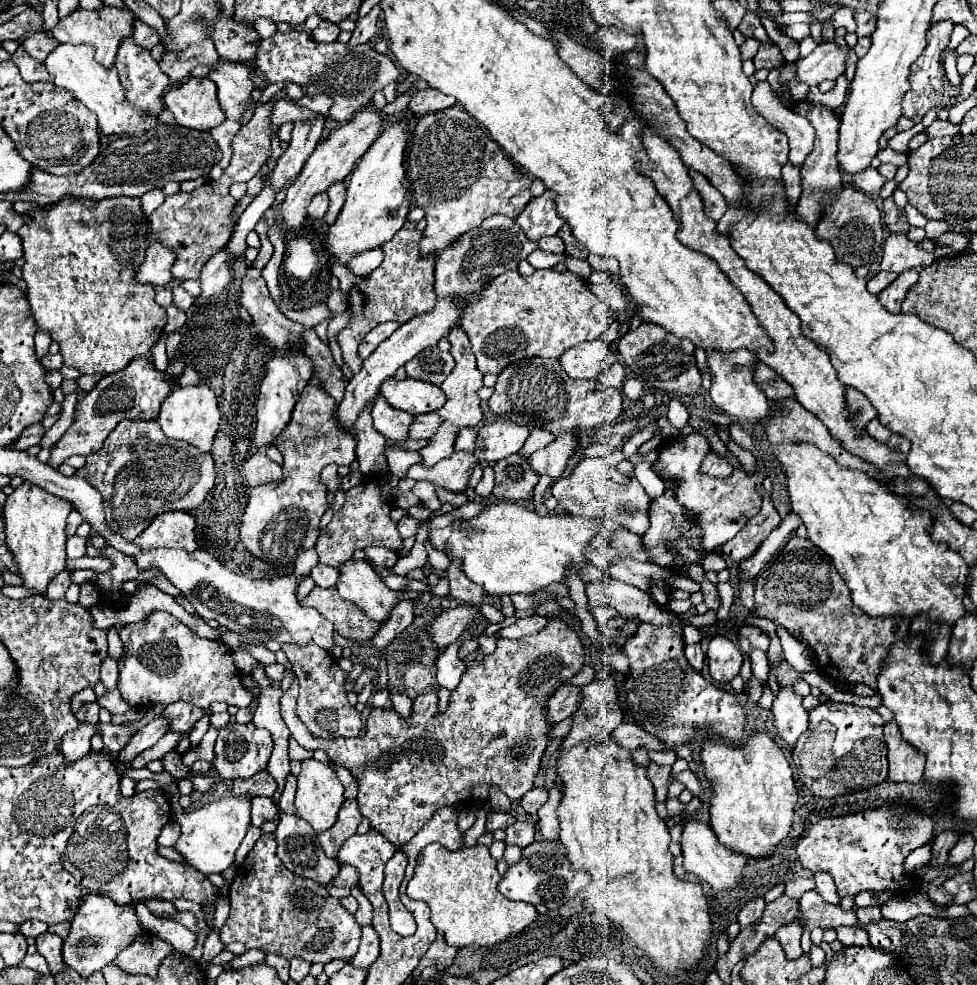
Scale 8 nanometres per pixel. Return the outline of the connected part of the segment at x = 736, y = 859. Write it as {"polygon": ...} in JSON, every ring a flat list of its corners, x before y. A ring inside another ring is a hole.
{"polygon":[[690,816,684,822,684,832,682,832,680,846,682,846,686,872,692,872,692,874,704,878,714,890,732,890,732,888,738,886,740,876,742,876,742,868,746,864,746,856,736,854,730,848,724,848,724,844,720,844,716,840,716,834,712,832,712,828,706,822]]}

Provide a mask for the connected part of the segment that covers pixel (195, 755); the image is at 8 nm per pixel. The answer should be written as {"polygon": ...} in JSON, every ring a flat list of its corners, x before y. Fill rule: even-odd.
{"polygon":[[209,725,209,729,206,732,206,736,204,736,204,740,200,742,200,746,196,746,196,748,190,748,184,756,182,756,182,762,186,762,186,766,190,768,196,760,208,760,208,762,212,762,214,760,214,740,216,740,216,735,218,735,218,730,216,728,212,728]]}

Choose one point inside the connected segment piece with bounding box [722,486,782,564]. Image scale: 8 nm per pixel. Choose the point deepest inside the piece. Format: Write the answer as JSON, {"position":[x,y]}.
{"position":[756,531]}

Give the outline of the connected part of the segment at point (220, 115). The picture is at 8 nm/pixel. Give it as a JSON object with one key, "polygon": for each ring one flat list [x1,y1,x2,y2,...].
{"polygon":[[188,78,178,90,164,96,164,104,176,124,192,130,212,130,224,122,224,112,216,98,216,84,208,78]]}

